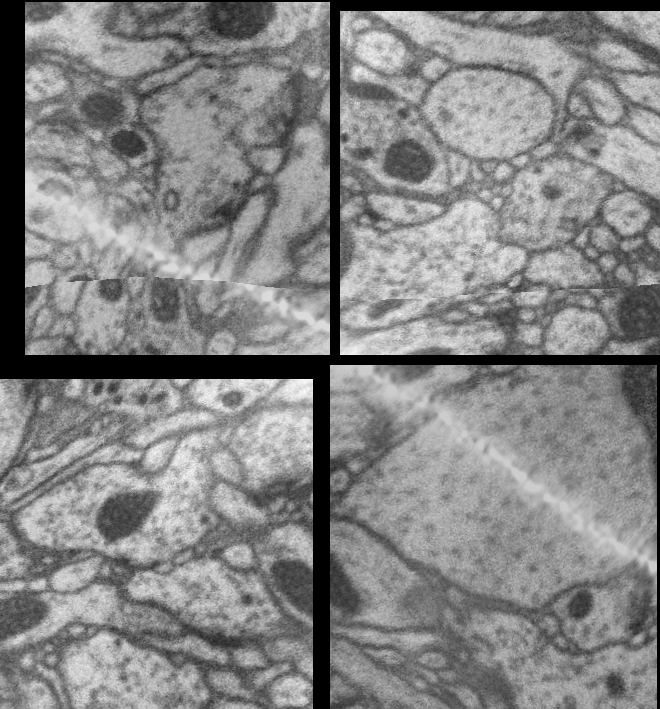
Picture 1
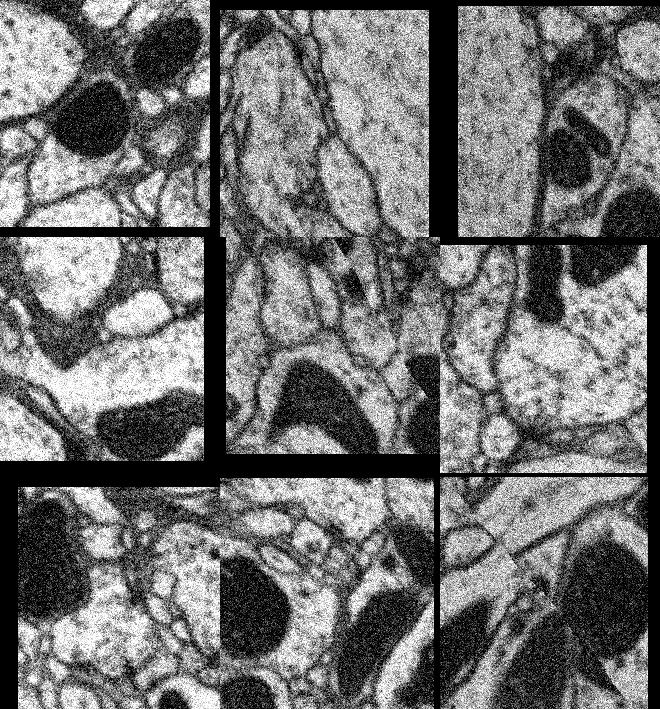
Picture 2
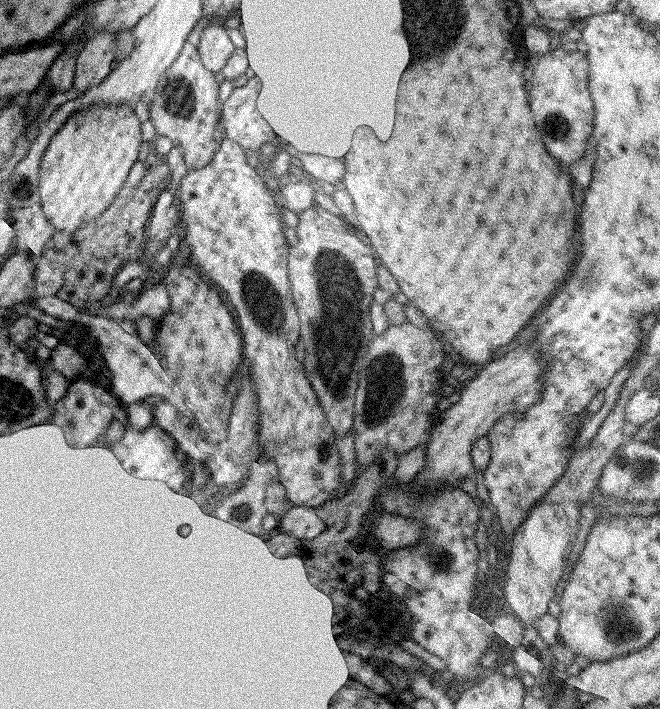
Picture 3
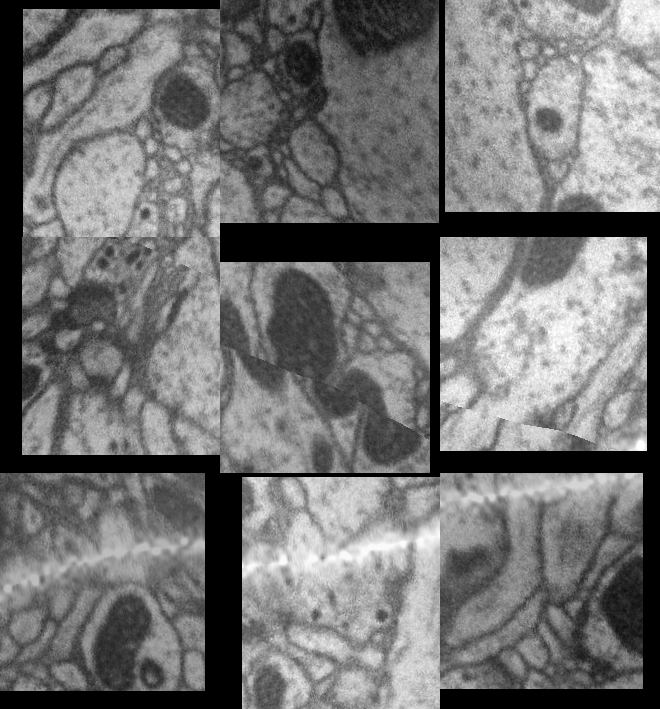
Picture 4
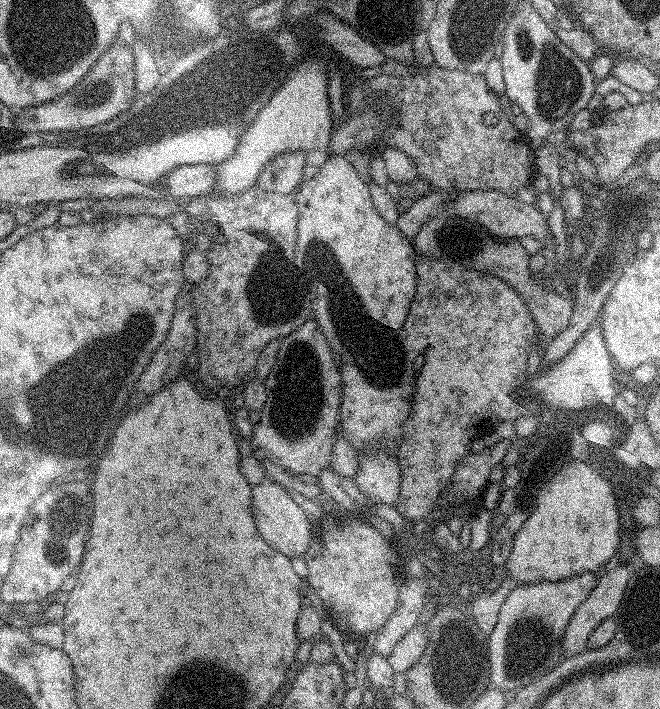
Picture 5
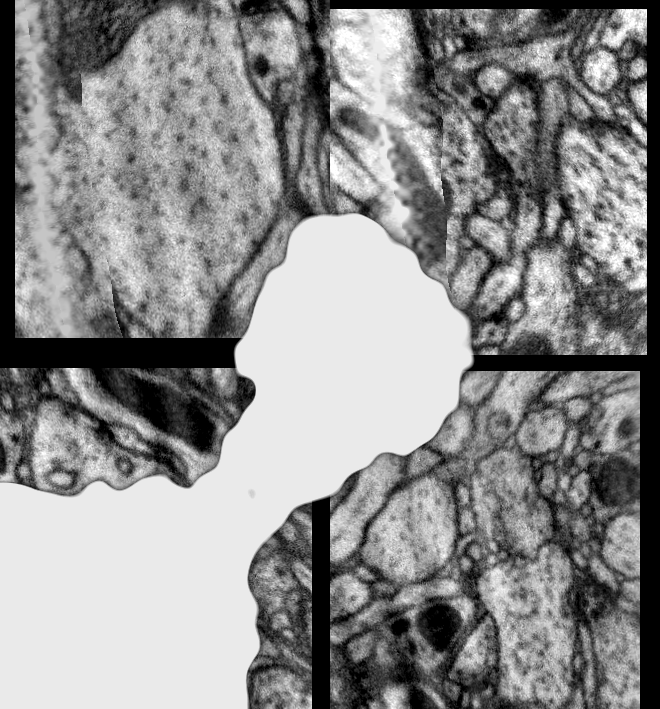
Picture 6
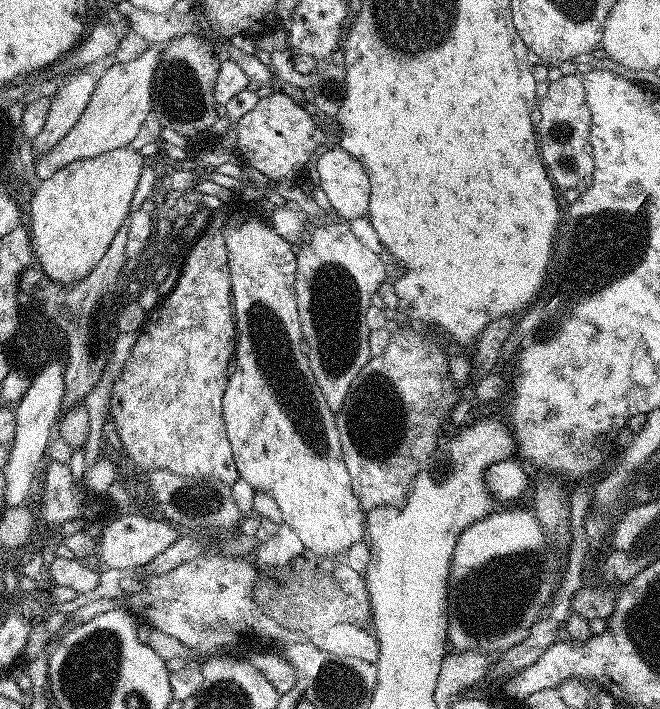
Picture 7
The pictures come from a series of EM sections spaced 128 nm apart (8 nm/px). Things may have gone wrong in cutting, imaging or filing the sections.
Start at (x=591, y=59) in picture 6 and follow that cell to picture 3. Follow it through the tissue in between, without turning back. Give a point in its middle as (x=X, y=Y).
(x=644, y=406)

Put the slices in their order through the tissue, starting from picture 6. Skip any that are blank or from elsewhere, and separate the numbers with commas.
6, 1, 3, 4, 7, 5, 2

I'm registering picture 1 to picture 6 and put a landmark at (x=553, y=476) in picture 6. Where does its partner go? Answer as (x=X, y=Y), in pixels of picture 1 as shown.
(x=599, y=241)

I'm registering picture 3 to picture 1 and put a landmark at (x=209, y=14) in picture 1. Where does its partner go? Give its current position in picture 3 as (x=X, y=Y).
(x=1, y=421)

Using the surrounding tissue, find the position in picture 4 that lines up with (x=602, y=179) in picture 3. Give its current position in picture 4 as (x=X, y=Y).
(x=583, y=169)

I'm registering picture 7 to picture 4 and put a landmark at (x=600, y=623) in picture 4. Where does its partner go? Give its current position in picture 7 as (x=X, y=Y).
(x=626, y=642)

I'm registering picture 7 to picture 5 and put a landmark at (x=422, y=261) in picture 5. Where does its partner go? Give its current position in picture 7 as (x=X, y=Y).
(x=219, y=476)

